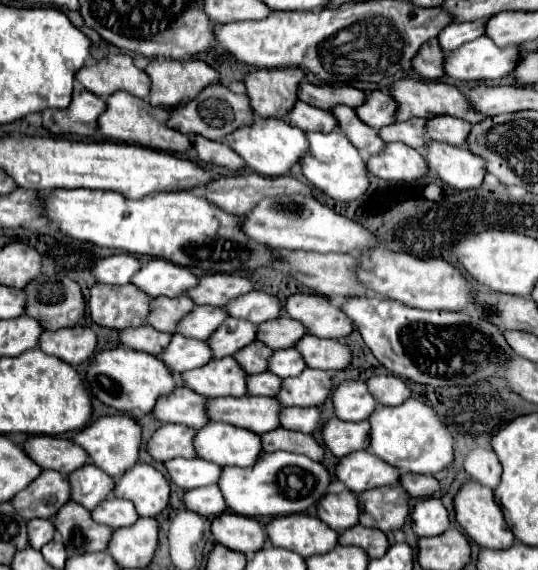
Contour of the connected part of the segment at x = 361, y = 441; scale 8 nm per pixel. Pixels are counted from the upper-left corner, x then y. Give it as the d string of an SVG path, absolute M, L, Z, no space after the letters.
M331 418L321 428L321 438L325 446L337 458L341 458L343 454L365 450L367 448L367 420L343 422L339 418Z

